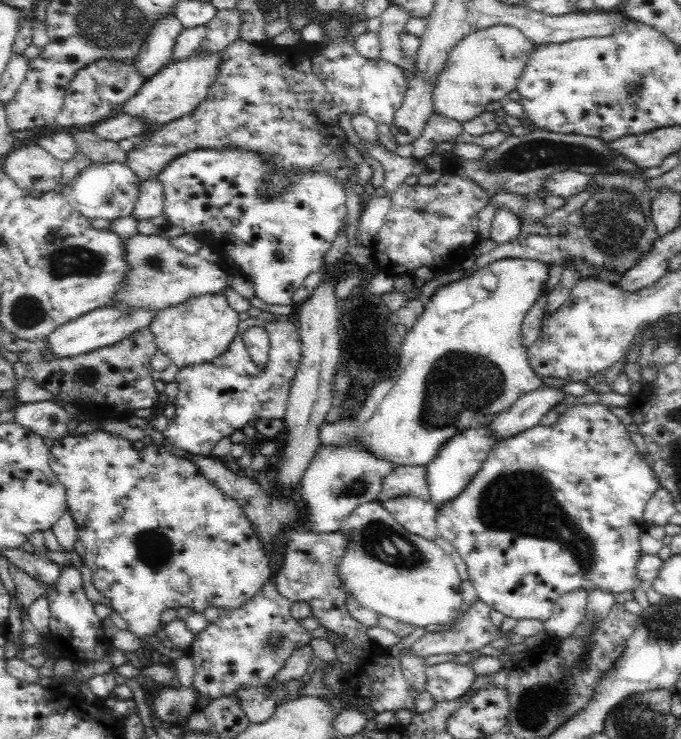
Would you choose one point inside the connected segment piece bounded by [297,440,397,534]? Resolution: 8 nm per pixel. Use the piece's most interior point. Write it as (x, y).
(339, 478)

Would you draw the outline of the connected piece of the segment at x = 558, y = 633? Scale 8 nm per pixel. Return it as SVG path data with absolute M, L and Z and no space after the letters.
M577 589L558 598L552 615L544 623L545 631L561 640L571 636L586 616L587 596L584 589Z

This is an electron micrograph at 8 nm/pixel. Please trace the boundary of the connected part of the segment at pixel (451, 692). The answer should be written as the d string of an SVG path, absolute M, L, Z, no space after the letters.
M442 662L427 666L426 688L437 702L467 697L477 685L478 677L467 664Z

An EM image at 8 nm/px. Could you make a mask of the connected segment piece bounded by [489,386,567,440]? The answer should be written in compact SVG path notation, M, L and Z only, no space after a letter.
M540 386L522 394L512 406L502 410L489 421L489 431L495 438L510 438L540 424L540 419L560 405L567 394L562 389Z

